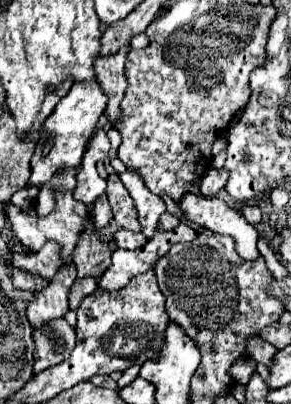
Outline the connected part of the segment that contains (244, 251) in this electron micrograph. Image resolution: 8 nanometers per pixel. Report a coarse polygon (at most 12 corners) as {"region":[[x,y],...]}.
{"region":[[185,193],[179,207],[191,223],[235,239],[253,261],[259,233],[225,201]]}

